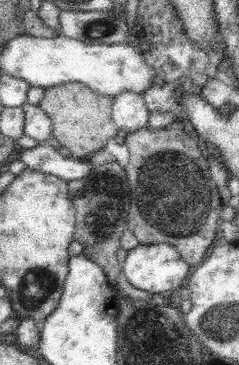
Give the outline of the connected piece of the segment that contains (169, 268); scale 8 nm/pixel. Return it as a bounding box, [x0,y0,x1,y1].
[120,244,188,294]

